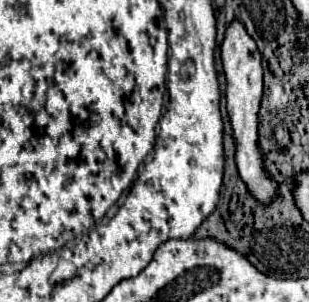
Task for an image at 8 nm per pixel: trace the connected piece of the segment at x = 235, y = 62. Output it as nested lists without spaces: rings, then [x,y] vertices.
[[[232,21],[226,29],[222,47],[222,65],[228,79],[226,87],[226,99],[228,99],[228,115],[234,129],[236,139],[236,165],[240,171],[240,177],[246,181],[252,195],[262,201],[264,205],[270,203],[270,199],[276,195],[276,183],[268,179],[262,165],[262,153],[258,149],[258,107],[262,99],[262,55],[258,51],[256,41],[246,33],[246,27],[240,21]]]

